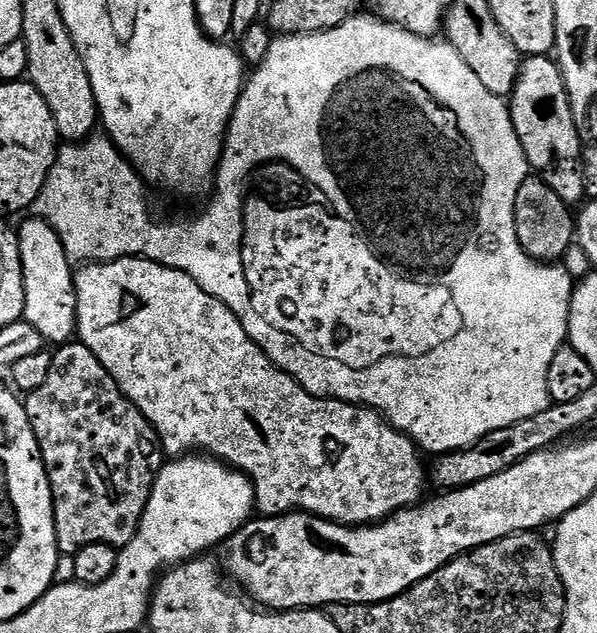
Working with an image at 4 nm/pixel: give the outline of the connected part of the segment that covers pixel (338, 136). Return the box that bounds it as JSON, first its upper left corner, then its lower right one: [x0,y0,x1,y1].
[33,17,573,456]

